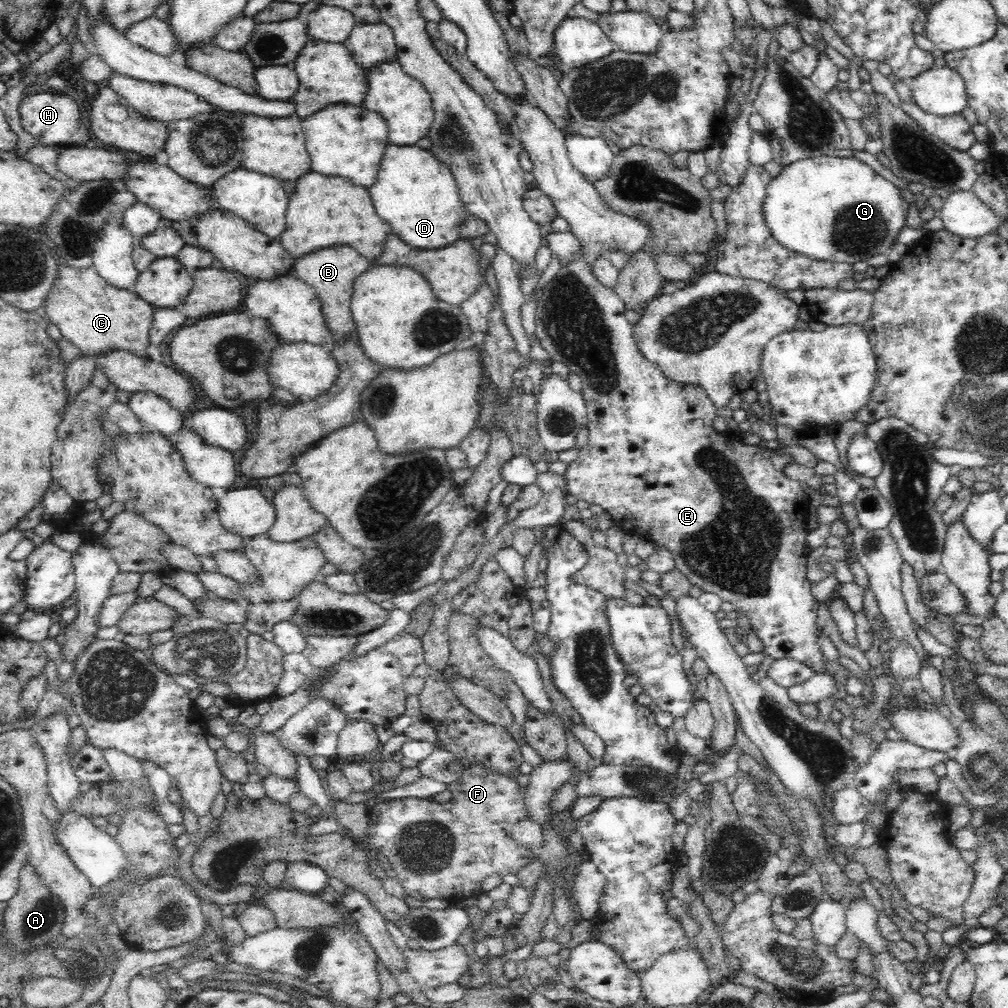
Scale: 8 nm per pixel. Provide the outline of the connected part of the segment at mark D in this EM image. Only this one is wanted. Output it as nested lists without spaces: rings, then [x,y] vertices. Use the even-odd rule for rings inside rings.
[[[389,144],[369,193],[376,213],[413,249],[436,250],[461,239],[460,226],[467,220],[468,210],[461,202],[456,181],[448,174],[448,165],[440,164],[428,149]]]

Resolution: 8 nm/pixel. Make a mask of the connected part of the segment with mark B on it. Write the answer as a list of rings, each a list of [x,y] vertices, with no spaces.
[[[338,246],[324,250],[316,250],[314,253],[300,257],[295,262],[292,275],[316,291],[320,299],[321,312],[324,313],[324,322],[328,325],[329,333],[337,341],[344,340],[348,334],[356,330],[356,321],[352,318],[351,298],[353,295],[353,286],[356,278],[362,276],[369,270],[371,261],[360,255],[352,246]]]

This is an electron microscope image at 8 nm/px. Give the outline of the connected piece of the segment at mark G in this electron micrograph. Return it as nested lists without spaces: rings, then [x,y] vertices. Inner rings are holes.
[[[822,155],[816,158],[807,158],[799,160],[785,166],[781,172],[775,176],[767,186],[766,199],[764,200],[763,210],[765,225],[769,227],[769,233],[772,234],[774,241],[778,242],[785,249],[792,250],[796,254],[804,254],[806,258],[812,258],[818,262],[846,262],[854,264],[860,261],[866,261],[868,258],[876,255],[887,255],[890,248],[896,243],[898,234],[905,228],[907,214],[902,208],[904,201],[899,189],[893,182],[890,182],[879,175],[872,165],[868,165],[865,160],[858,159],[858,155],[852,157],[836,157],[832,155]]]

